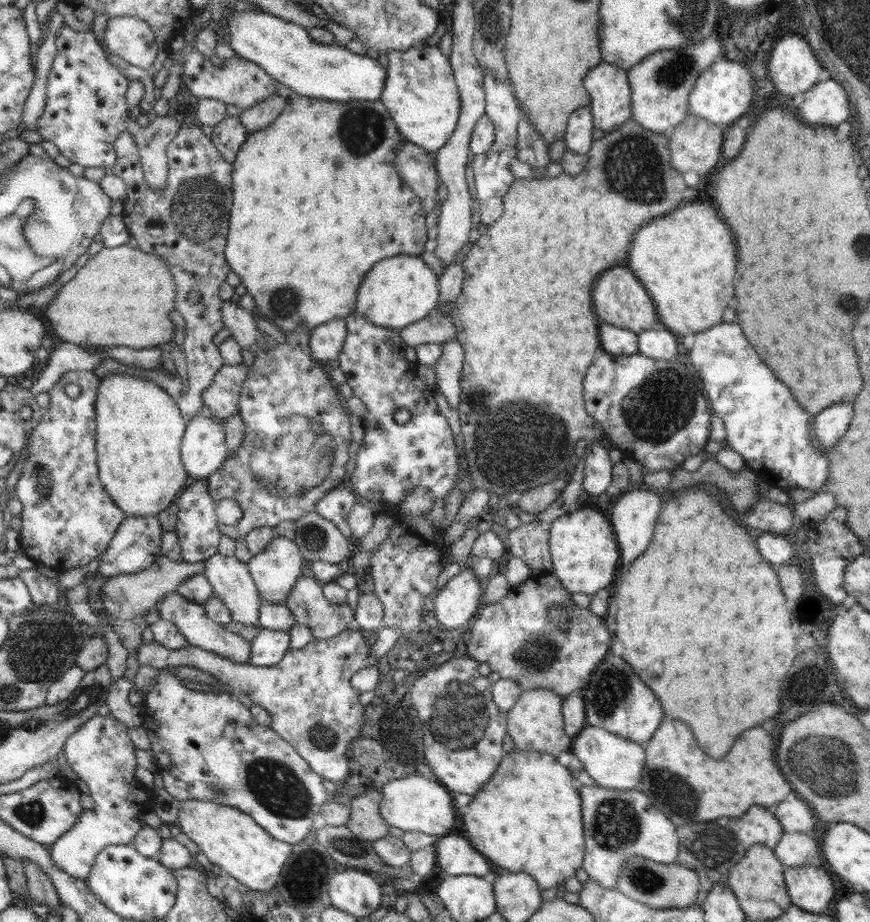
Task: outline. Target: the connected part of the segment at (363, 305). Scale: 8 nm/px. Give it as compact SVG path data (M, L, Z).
M399 254L378 261L358 289L356 311L380 328L399 330L422 320L439 304L439 277L420 256Z

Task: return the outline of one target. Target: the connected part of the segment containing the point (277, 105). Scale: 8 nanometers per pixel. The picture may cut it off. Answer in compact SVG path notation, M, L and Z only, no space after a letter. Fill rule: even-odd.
M277 93L263 100L254 107L244 109L240 114L242 125L249 129L249 133L263 130L283 112L290 99Z

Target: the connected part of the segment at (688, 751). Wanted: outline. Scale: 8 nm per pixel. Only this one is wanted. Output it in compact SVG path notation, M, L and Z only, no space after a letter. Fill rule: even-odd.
M666 716L654 732L652 738L644 744L646 755L643 780L648 778L650 786L644 786L644 794L654 798L654 806L662 810L676 826L688 822L706 822L720 817L740 817L751 806L768 808L778 804L792 794L792 788L784 774L778 770L774 760L776 740L762 726L748 728L734 742L730 752L724 758L714 760L696 744L692 730L680 722Z

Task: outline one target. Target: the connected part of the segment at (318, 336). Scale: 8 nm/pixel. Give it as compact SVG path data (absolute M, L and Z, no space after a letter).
M332 319L311 329L309 347L311 355L321 363L336 360L342 352L346 338L346 321Z

